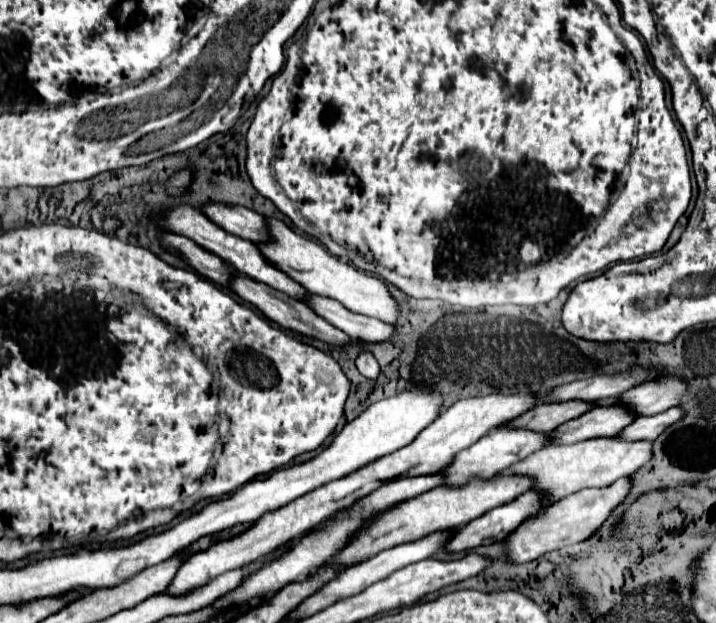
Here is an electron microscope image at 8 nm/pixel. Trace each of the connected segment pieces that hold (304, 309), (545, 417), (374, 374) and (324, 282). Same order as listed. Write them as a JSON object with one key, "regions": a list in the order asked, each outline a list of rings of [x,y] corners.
{"regions":[[[[236,274],[236,278],[232,280],[230,288],[248,304],[256,306],[268,320],[272,320],[276,326],[284,328],[284,330],[290,330],[294,334],[302,334],[302,336],[308,336],[308,338],[316,338],[316,340],[322,340],[326,344],[332,344],[332,346],[346,346],[350,344],[350,336],[344,334],[342,330],[338,330],[336,326],[332,326],[328,320],[324,320],[322,316],[314,314],[312,308],[308,308],[304,302],[298,302],[274,288],[268,288],[266,284],[260,284],[260,282],[254,282],[250,280],[248,276],[242,276],[242,274]]],[[[586,400],[542,402],[538,406],[534,406],[530,412],[526,412],[520,418],[516,418],[514,422],[510,422],[510,426],[528,428],[528,430],[536,430],[536,432],[552,432],[560,424],[586,414],[594,406],[596,406],[596,402],[586,402]]],[[[370,352],[360,354],[360,356],[358,356],[358,360],[356,360],[356,366],[358,366],[360,374],[362,374],[364,378],[372,380],[372,382],[376,382],[376,380],[380,378],[380,374],[382,374],[382,370],[380,370],[380,366],[378,366],[376,358],[374,358]]],[[[268,218],[268,222],[270,222],[272,240],[270,240],[270,244],[258,246],[258,248],[276,268],[282,268],[282,272],[286,272],[298,284],[302,284],[308,292],[318,292],[318,296],[338,300],[350,312],[372,316],[382,322],[388,322],[388,324],[394,324],[400,320],[400,306],[396,304],[396,298],[390,294],[384,280],[380,280],[378,276],[372,276],[364,270],[358,270],[352,264],[346,264],[340,258],[328,254],[318,242],[296,234],[280,220]]]]}

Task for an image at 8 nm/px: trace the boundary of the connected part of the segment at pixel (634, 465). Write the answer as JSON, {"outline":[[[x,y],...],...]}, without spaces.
{"outline":[[[618,436],[610,438],[590,438],[576,444],[558,444],[542,448],[542,452],[530,454],[526,460],[512,464],[510,468],[502,470],[506,474],[530,474],[536,476],[536,490],[544,490],[550,494],[550,502],[558,502],[568,494],[574,494],[584,488],[604,488],[616,482],[622,476],[634,474],[638,468],[654,458],[650,440],[622,440]]]}

